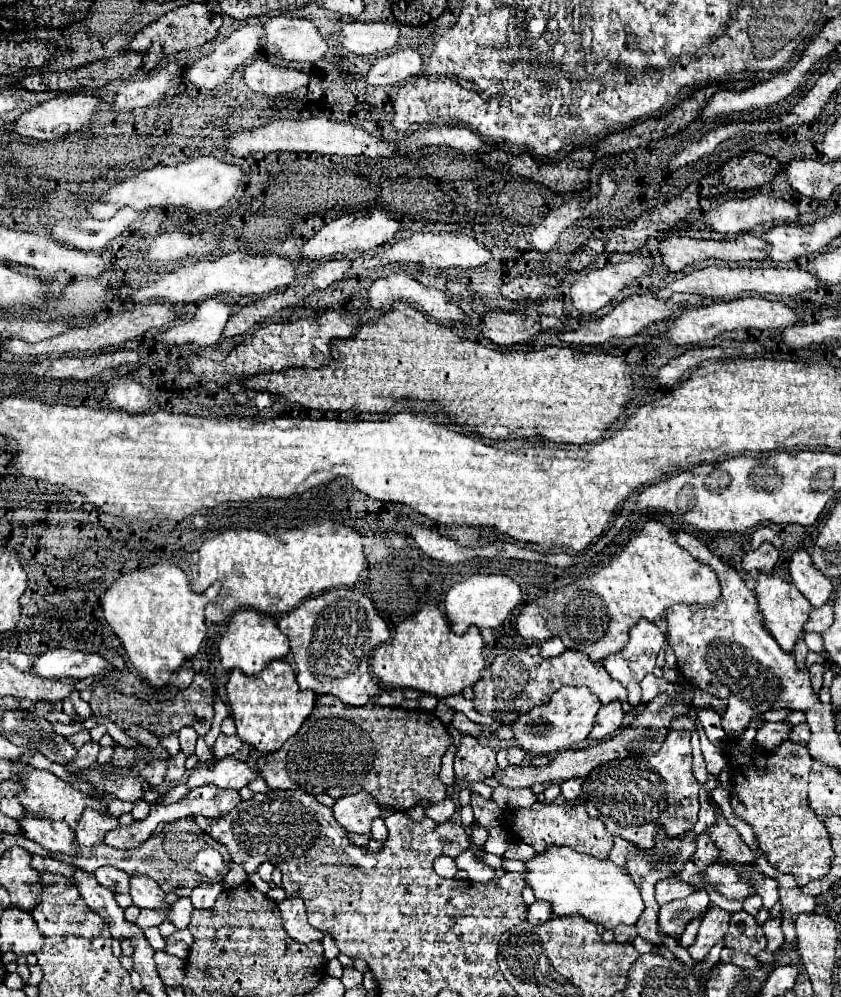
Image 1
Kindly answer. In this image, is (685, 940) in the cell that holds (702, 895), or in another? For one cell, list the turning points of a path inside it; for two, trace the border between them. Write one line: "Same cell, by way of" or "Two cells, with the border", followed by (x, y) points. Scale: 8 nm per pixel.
Two cells, with the border (678, 940), (679, 935), (681, 935), (681, 933), (684, 932), (685, 928), (692, 920), (696, 919), (701, 914), (706, 913)

